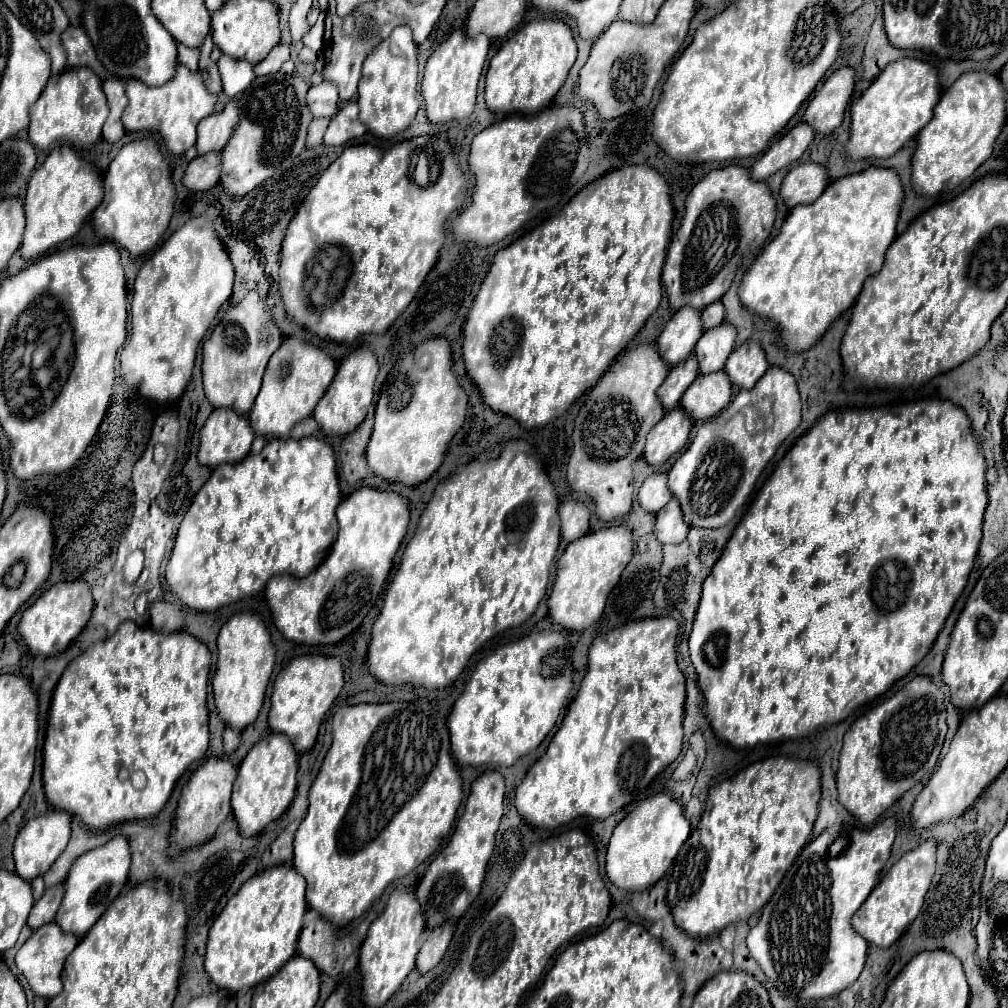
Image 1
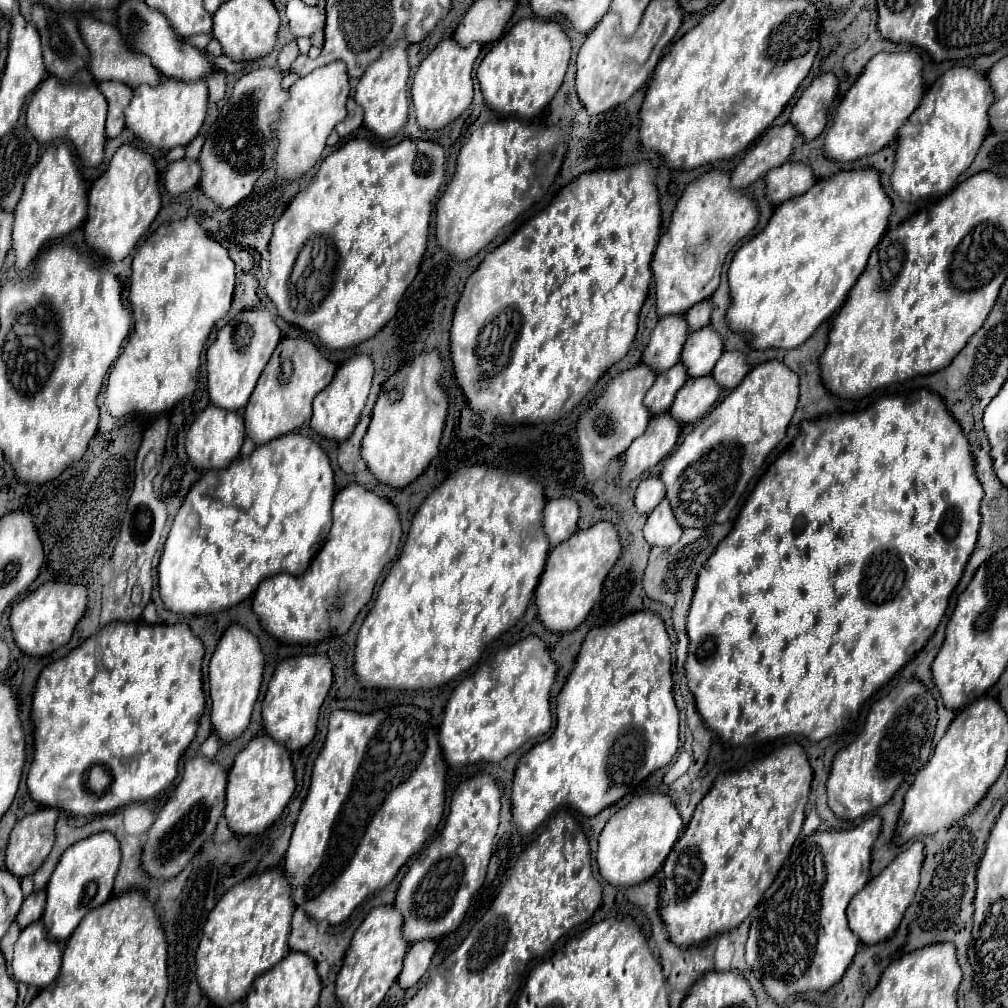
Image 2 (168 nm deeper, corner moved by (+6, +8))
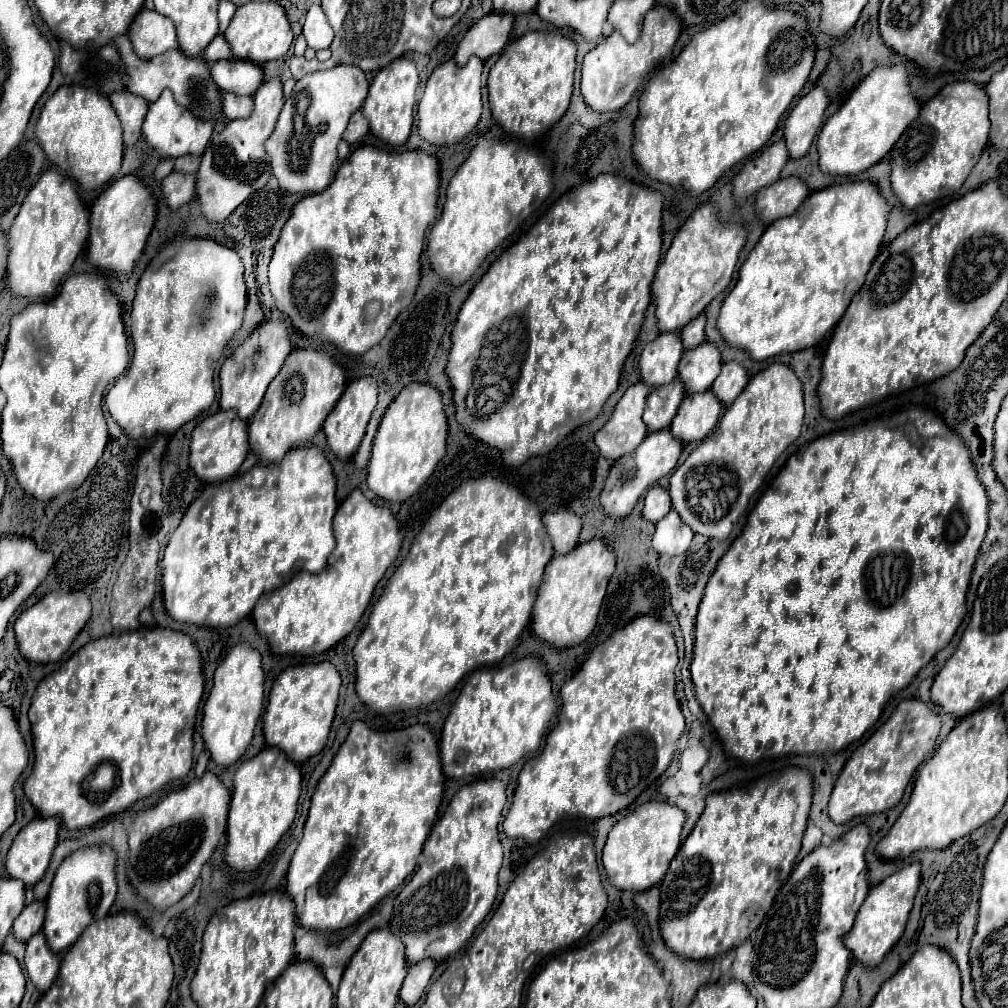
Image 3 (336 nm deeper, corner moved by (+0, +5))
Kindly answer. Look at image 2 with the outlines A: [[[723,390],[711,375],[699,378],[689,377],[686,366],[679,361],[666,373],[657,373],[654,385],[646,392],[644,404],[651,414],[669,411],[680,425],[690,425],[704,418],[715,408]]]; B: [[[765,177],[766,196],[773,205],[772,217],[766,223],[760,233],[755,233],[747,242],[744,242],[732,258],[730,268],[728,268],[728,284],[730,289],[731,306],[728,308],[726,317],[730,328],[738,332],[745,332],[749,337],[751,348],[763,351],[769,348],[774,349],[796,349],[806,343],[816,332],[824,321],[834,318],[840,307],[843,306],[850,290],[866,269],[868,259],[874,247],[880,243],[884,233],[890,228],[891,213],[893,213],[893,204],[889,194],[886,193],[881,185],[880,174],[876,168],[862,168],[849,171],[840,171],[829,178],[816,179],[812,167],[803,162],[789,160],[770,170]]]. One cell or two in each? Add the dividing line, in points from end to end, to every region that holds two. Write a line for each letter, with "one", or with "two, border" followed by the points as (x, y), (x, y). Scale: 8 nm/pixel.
A: two, border (689, 377), (677, 390), (669, 410)
B: two, border (817, 179), (815, 184), (804, 193), (783, 201), (774, 208)

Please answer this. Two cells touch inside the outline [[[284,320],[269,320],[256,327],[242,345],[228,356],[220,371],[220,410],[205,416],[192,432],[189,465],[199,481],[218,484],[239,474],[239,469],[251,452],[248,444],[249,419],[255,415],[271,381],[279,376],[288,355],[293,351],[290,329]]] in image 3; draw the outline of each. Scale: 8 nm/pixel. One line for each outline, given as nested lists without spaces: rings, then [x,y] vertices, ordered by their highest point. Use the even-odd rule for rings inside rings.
[[[269,320],[256,327],[256,330],[246,338],[242,345],[228,356],[221,366],[220,371],[220,410],[234,410],[243,421],[255,415],[263,401],[271,381],[279,376],[288,355],[293,351],[290,340],[290,329],[284,325],[284,320]]]
[[[219,410],[205,416],[192,432],[189,447],[189,465],[199,481],[205,484],[218,484],[239,474],[239,469],[251,452],[248,444],[249,422],[238,417],[234,410]]]

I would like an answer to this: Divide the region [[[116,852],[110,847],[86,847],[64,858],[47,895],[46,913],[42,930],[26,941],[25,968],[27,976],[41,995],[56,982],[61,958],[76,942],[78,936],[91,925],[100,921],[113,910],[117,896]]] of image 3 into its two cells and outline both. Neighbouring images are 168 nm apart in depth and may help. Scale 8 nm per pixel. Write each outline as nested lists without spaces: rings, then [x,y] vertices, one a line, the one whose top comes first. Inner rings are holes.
[[[93,846],[74,851],[58,866],[45,899],[46,913],[41,930],[54,954],[62,957],[88,925],[104,919],[113,910],[117,896],[116,864],[113,849]]]
[[[42,932],[33,935],[25,945],[27,976],[34,983],[38,995],[41,995],[56,982],[62,957],[48,947],[47,937]]]

